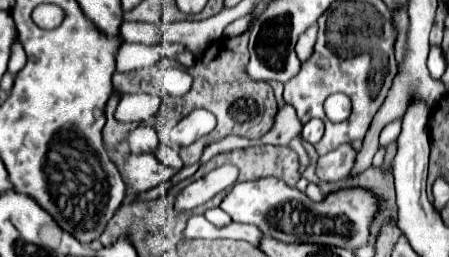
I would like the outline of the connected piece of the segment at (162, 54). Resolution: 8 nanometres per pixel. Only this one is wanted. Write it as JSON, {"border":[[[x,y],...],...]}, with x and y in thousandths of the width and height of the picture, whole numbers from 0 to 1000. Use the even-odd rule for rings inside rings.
{"border":[[[272,171],[267,202],[258,218],[258,280],[298,280],[316,265],[334,265],[361,226],[392,226],[401,202],[410,202],[414,179],[405,171]]]}

